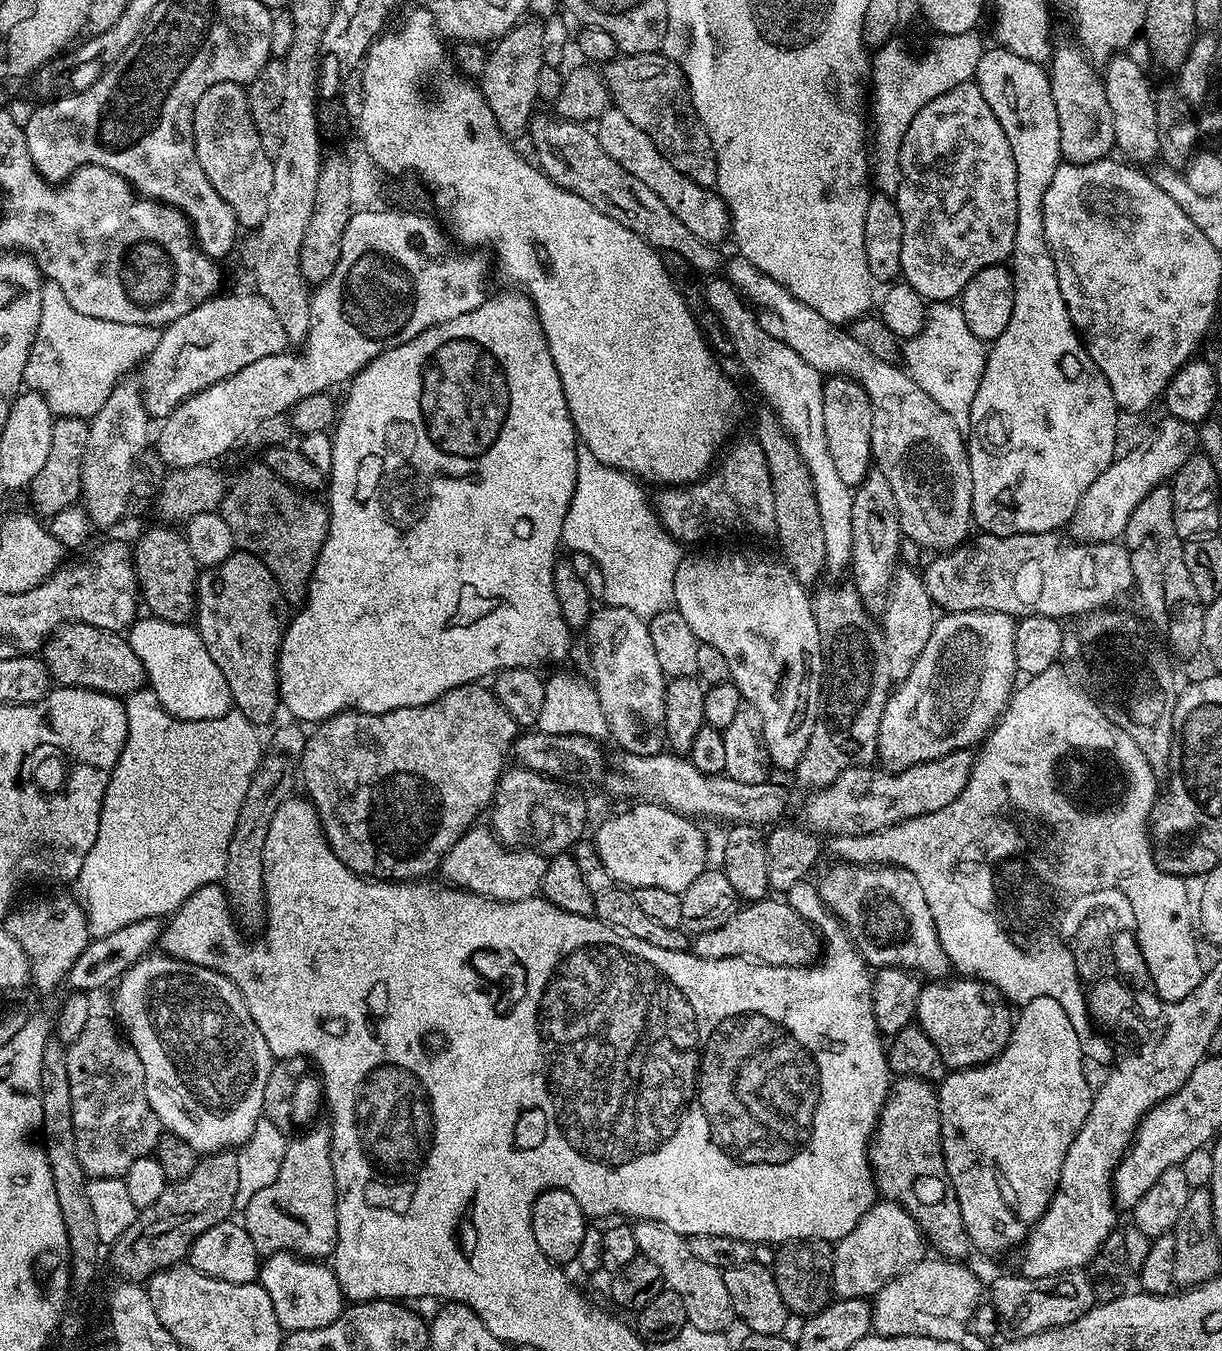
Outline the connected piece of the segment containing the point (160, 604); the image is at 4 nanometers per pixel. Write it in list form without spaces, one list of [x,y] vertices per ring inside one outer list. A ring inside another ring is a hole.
[[[160,526],[164,528],[148,528],[140,537],[137,538],[136,544],[134,543],[134,563],[136,566],[136,582],[138,585],[139,595],[142,597],[142,604],[149,608],[151,615],[157,620],[165,620],[166,622],[174,622],[175,624],[189,623],[195,617],[196,614],[196,577],[198,575],[198,565],[194,554],[190,554],[190,546],[186,542],[183,531],[177,530],[172,526]]]

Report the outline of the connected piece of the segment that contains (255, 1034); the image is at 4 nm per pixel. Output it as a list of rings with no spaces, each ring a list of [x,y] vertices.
[[[149,954],[143,960],[137,961],[132,968],[126,969],[114,990],[116,990],[117,1016],[115,1019],[126,1033],[126,1039],[138,1054],[138,1058],[142,1058],[142,1070],[146,1074],[146,1098],[154,1114],[158,1114],[161,1129],[165,1133],[182,1138],[182,1142],[190,1145],[197,1154],[239,1149],[240,1145],[248,1141],[250,1134],[254,1134],[254,1126],[263,1117],[262,1094],[266,1090],[266,1078],[270,1078],[274,1057],[270,1046],[266,1046],[266,1038],[262,1038],[262,1030],[254,1026],[254,1018],[250,1018],[250,1010],[246,1010],[244,995],[237,990],[234,982],[230,982],[230,978],[218,974],[213,968],[203,968],[163,954],[157,954],[157,956]]]

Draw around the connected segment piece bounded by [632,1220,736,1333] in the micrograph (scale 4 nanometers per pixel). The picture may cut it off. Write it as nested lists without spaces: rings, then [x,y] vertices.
[[[637,1220],[632,1224],[632,1233],[637,1253],[650,1258],[650,1262],[654,1262],[658,1270],[662,1270],[667,1291],[682,1298],[689,1325],[698,1330],[727,1333],[728,1327],[736,1320],[736,1311],[730,1302],[730,1294],[726,1291],[723,1271],[710,1266],[710,1262],[702,1262],[702,1258],[697,1258],[694,1250],[690,1250],[687,1239],[662,1222]]]

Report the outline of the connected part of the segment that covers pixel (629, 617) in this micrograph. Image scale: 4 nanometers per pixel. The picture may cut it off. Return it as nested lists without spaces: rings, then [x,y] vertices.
[[[603,607],[593,611],[586,629],[588,652],[592,655],[591,679],[602,714],[606,714],[611,739],[616,739],[625,753],[654,756],[666,744],[666,677],[654,655],[648,620],[634,614],[634,610]]]

